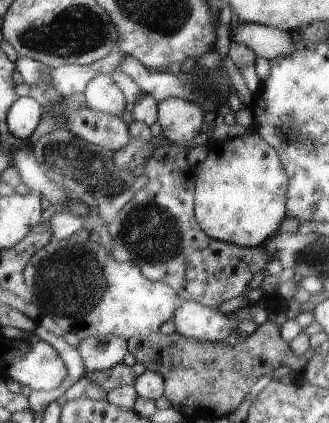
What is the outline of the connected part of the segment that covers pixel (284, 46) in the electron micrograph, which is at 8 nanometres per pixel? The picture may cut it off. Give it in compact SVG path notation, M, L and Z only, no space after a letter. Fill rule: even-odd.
M241 21L235 28L230 27L230 41L253 49L256 57L265 57L270 62L291 55L296 46L292 32Z

